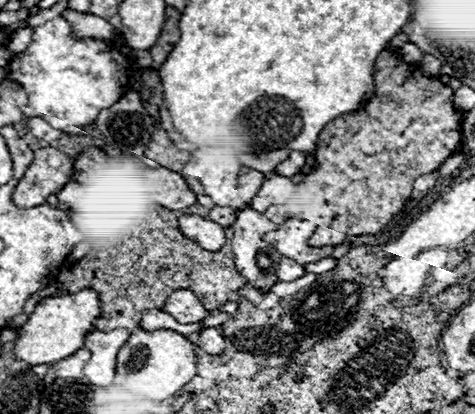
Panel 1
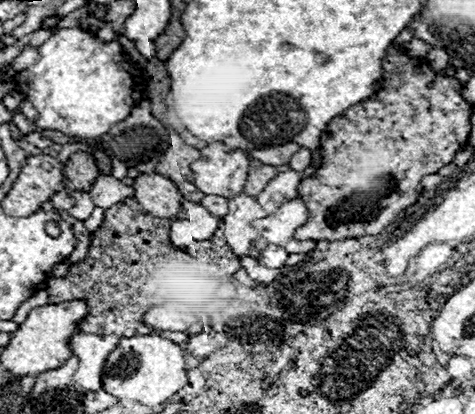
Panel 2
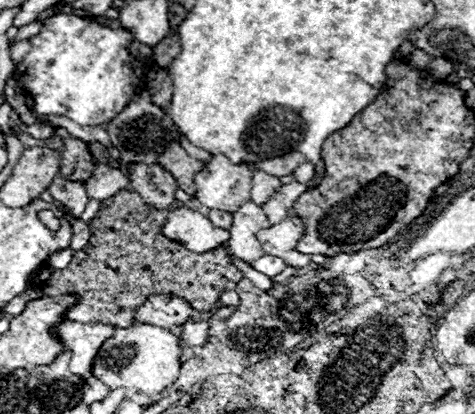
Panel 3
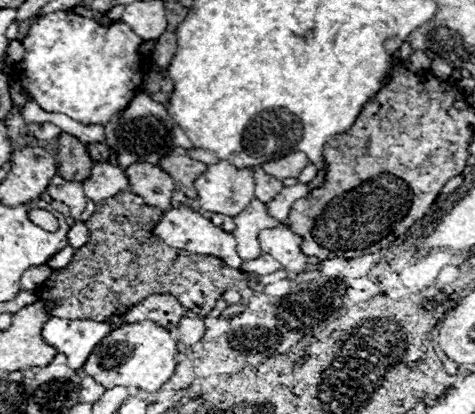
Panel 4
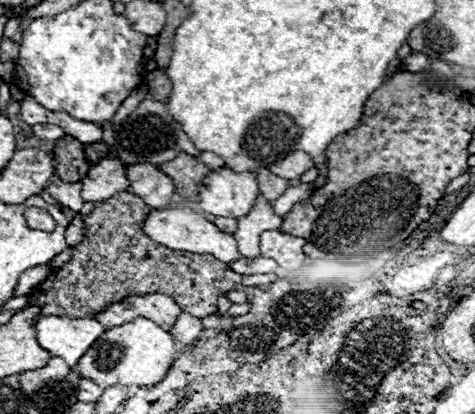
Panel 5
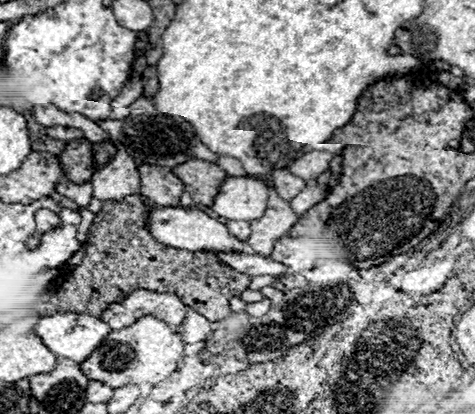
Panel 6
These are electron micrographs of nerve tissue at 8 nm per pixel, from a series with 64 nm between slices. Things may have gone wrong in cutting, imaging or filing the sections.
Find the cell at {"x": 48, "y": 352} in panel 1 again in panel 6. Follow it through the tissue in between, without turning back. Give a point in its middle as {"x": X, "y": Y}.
{"x": 15, "y": 354}

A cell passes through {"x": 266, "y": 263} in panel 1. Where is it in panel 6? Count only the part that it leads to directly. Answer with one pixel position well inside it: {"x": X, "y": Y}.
{"x": 280, "y": 218}

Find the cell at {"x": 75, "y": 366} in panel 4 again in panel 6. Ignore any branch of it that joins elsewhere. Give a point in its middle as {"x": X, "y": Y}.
{"x": 73, "y": 336}

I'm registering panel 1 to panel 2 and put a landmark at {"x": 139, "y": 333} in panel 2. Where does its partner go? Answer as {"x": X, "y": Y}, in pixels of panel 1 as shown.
{"x": 146, "y": 327}

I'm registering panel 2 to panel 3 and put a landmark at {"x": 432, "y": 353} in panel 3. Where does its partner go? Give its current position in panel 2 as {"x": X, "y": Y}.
{"x": 430, "y": 343}

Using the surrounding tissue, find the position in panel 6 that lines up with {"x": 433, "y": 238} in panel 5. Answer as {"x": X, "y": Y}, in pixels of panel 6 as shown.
{"x": 445, "y": 239}

